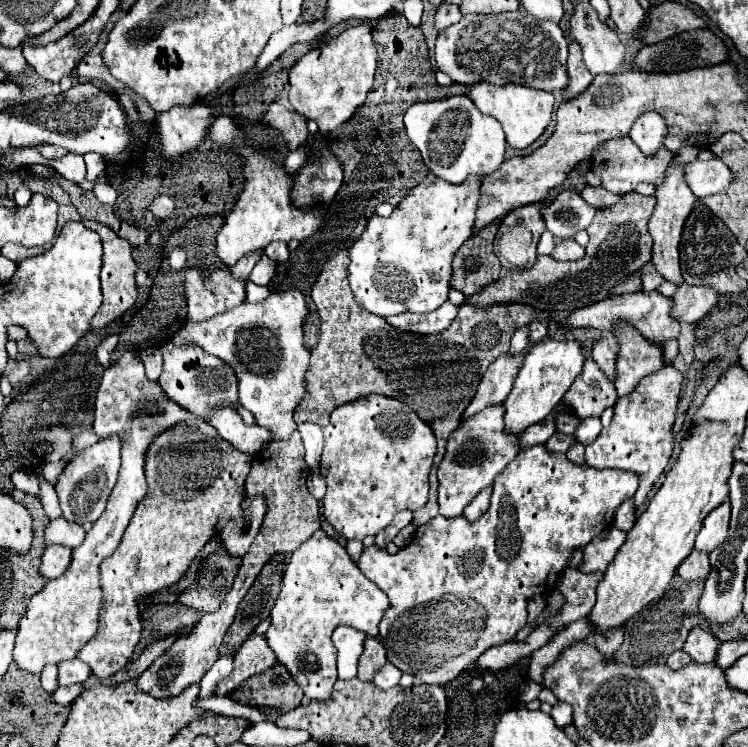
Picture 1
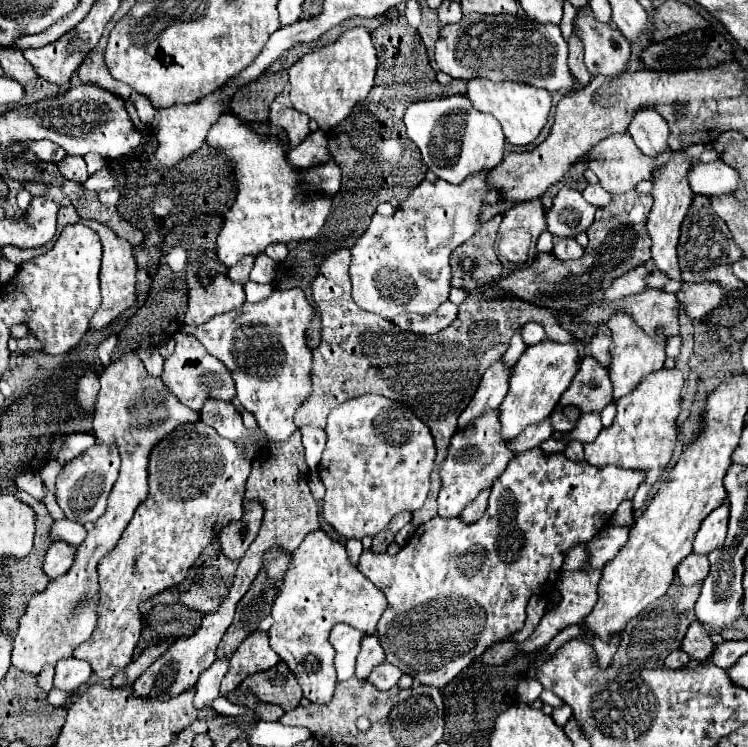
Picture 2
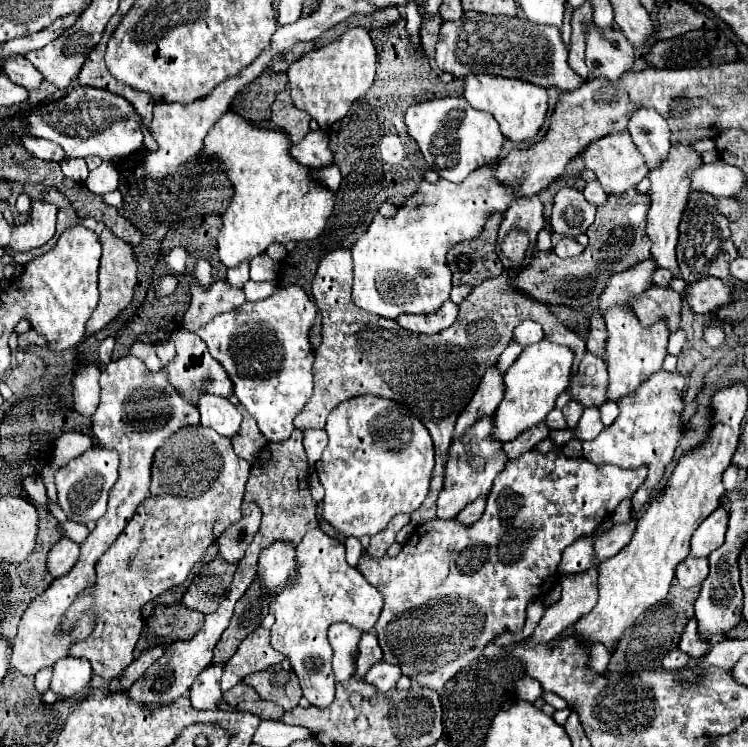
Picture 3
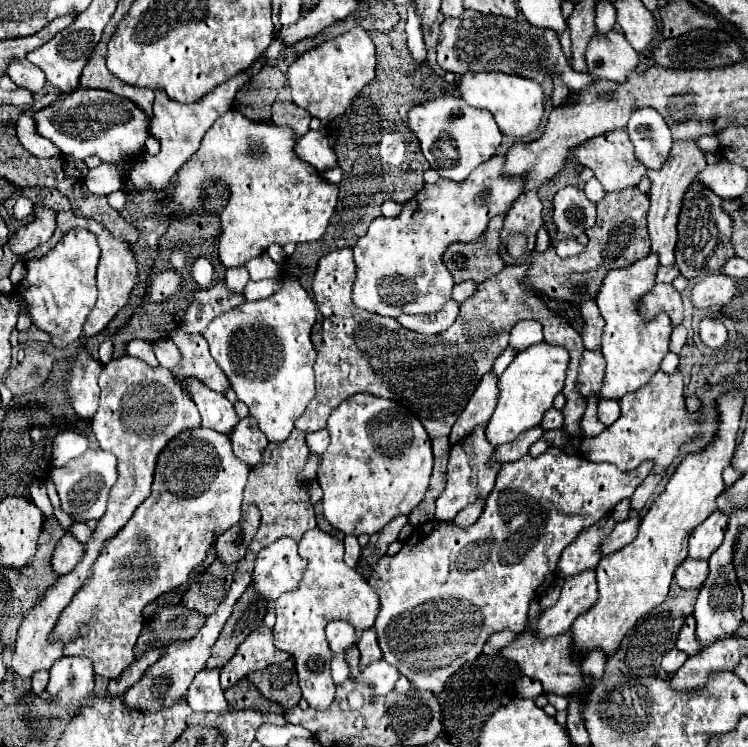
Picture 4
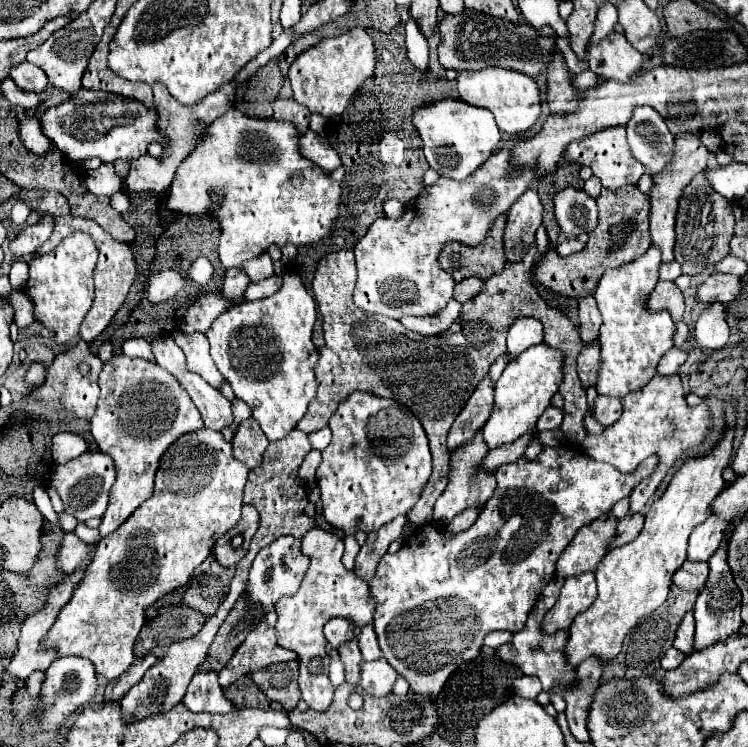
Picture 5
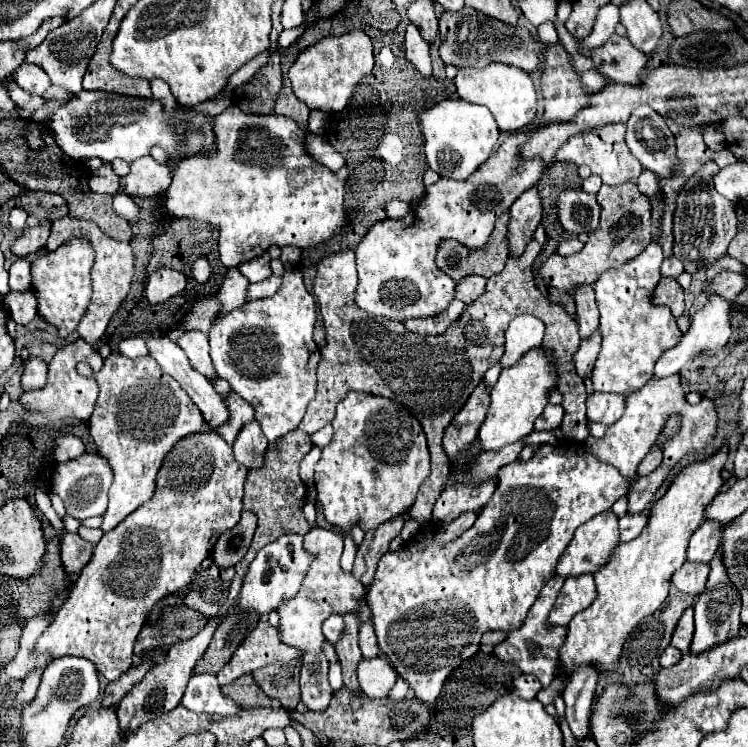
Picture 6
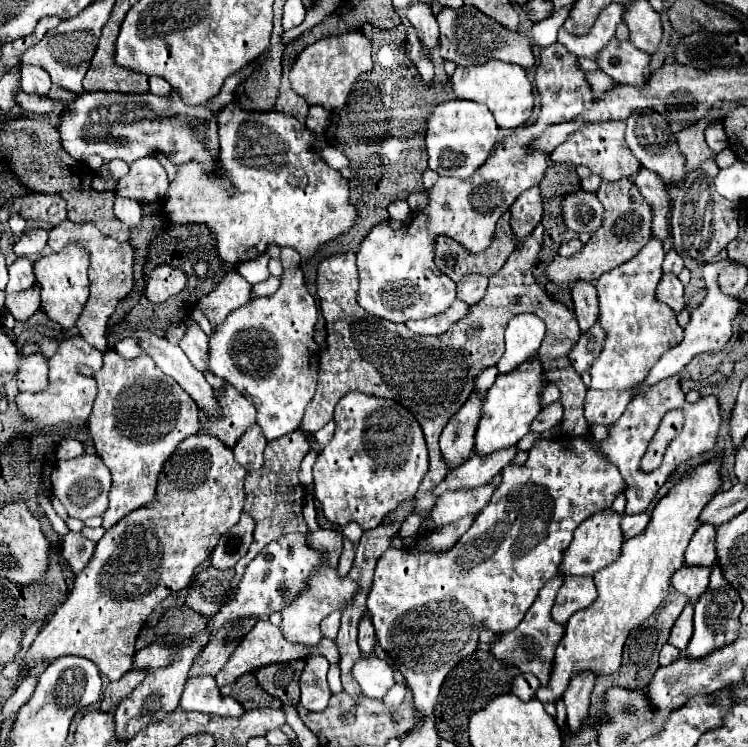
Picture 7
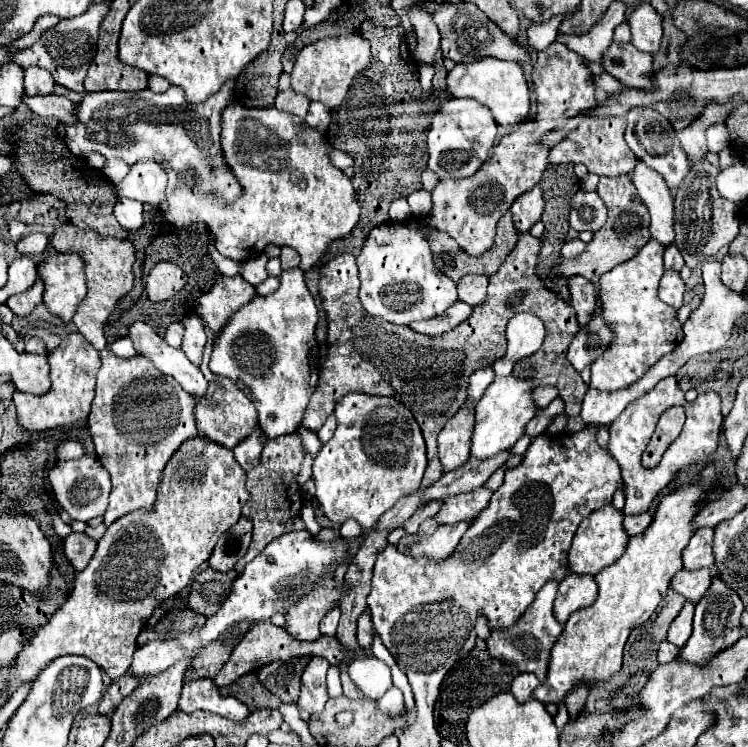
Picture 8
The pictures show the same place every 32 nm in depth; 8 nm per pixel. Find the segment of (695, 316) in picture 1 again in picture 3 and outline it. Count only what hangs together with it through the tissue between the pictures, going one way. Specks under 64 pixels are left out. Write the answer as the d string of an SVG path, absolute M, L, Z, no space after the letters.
M706 278L706 280L688 284L680 296L688 302L694 314L706 314L706 312L716 310L722 304L728 304L730 292L732 292L730 284L718 278Z

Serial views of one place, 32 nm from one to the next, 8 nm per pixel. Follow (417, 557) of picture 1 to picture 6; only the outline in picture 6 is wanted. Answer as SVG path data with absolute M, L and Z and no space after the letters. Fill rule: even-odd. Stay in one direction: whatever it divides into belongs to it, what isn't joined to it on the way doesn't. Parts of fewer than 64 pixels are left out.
M568 442L560 446L544 444L532 460L508 464L496 474L496 478L496 492L478 512L472 528L442 546L434 542L434 526L422 526L402 550L386 552L380 558L368 592L380 650L410 684L416 698L428 706L434 706L448 674L478 652L484 632L512 632L522 626L540 590L556 574L558 558L570 544L576 528L592 516L608 512L618 498L628 494L632 482L624 478L618 468L596 460L584 446ZM654 448L654 450L652 450L652 452L642 460L641 464L638 466L637 472L640 476L649 475L656 466L660 466L660 462L662 462L660 450ZM412 642L426 644L418 644L418 652L412 652Z

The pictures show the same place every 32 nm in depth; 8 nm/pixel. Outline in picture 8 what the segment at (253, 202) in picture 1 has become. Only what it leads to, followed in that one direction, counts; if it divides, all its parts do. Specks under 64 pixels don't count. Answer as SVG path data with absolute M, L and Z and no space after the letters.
M232 102L222 112L222 132L220 132L224 160L228 162L230 172L242 186L240 198L234 202L224 202L222 198L208 194L204 198L194 192L194 170L188 168L178 178L172 194L168 194L168 210L166 220L176 226L188 226L194 222L204 222L216 238L216 250L228 260L252 260L262 254L268 244L290 246L302 256L302 270L312 270L320 264L328 244L336 238L346 236L360 218L360 206L354 198L354 188L350 178L344 176L342 170L334 168L328 160L330 144L328 140L300 122L298 116L276 110L276 108L244 108L238 102Z

